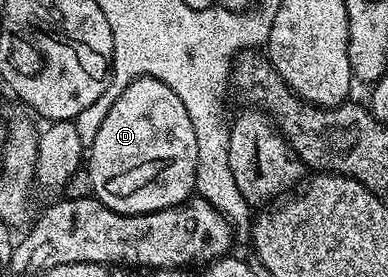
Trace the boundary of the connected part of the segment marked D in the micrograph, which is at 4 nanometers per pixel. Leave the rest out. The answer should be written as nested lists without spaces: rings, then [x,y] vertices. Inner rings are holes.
[[[136,78],[127,88],[123,88],[114,97],[107,116],[103,116],[103,124],[99,124],[99,132],[95,132],[93,145],[87,150],[87,169],[91,176],[91,184],[95,197],[107,208],[111,208],[120,214],[150,214],[156,210],[166,210],[172,206],[178,206],[181,202],[189,201],[191,195],[197,189],[197,161],[199,160],[199,144],[195,144],[195,128],[191,128],[191,116],[187,116],[187,108],[183,108],[183,100],[167,88],[167,84],[160,82],[158,78]]]

